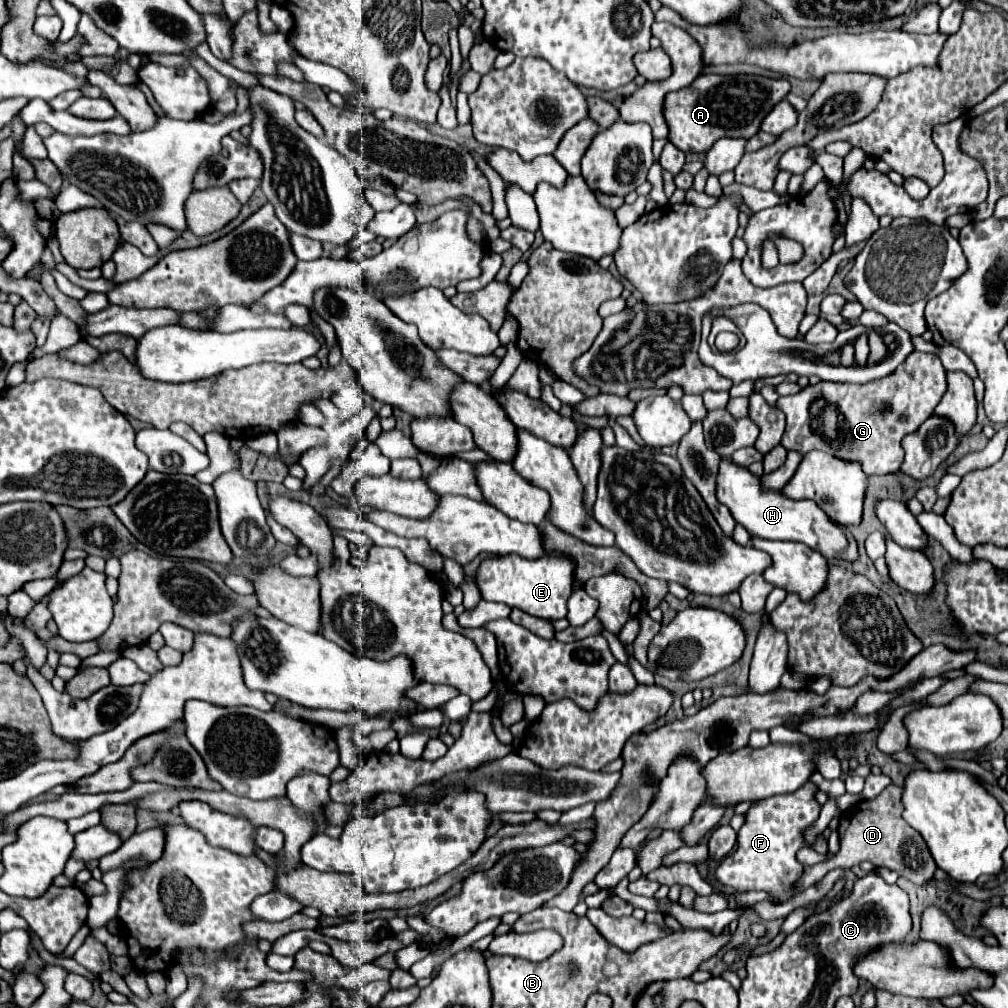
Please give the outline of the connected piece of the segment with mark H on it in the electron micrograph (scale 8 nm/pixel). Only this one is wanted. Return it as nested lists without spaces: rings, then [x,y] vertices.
[[[721,460],[721,470],[717,476],[717,500],[731,510],[735,522],[741,524],[749,536],[801,542],[823,554],[827,560],[855,562],[859,558],[859,548],[853,534],[839,522],[827,518],[813,500],[789,500],[781,492],[767,492],[761,488],[759,476],[753,476],[747,468],[735,466],[729,460]]]

